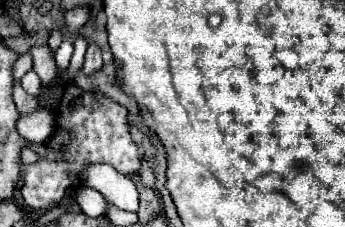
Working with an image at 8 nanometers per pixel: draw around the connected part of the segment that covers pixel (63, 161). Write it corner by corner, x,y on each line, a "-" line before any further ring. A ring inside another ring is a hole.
68,86
56,116
56,134
44,144
28,144
42,160
24,166
22,198
30,208
50,208
62,200
66,188
80,184
80,170
92,162
112,164
118,172
130,176
140,168
138,146
126,122
126,108
100,92
84,92
78,86

